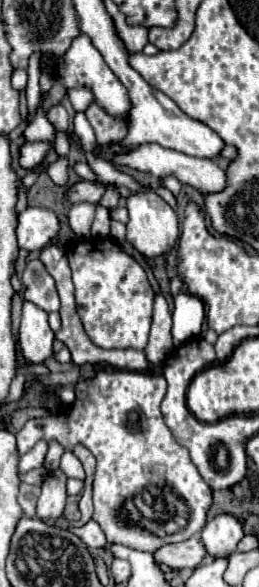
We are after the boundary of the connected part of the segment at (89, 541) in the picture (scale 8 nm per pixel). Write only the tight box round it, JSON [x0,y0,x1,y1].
[70,519,106,549]

